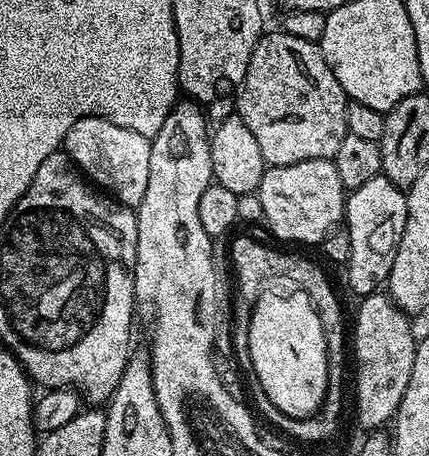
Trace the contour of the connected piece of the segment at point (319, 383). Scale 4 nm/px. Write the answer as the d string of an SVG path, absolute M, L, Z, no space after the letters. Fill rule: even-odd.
M304 293L288 295L268 295L251 303L246 318L249 330L250 360L256 373L257 387L260 388L267 405L278 408L290 418L308 418L315 415L327 395L328 360L326 336L322 323L312 307L312 302Z

